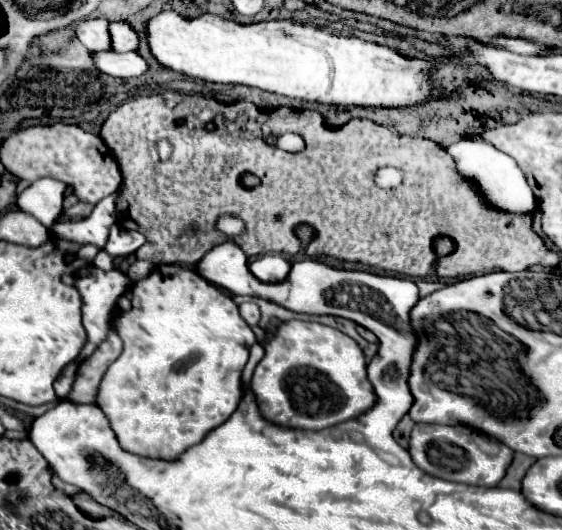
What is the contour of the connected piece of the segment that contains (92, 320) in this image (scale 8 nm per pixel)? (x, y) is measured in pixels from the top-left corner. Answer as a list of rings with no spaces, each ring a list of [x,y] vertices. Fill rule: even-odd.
[[[87,265],[87,267],[79,269],[73,277],[75,277],[75,289],[81,293],[81,301],[83,301],[81,311],[83,311],[83,327],[85,327],[85,331],[87,331],[87,343],[85,343],[85,347],[81,349],[79,357],[77,357],[75,361],[71,361],[71,363],[63,369],[63,373],[59,375],[59,377],[65,377],[65,379],[67,379],[67,385],[57,385],[57,381],[53,383],[53,385],[55,385],[55,393],[57,393],[59,399],[65,399],[65,397],[69,395],[69,389],[73,389],[73,381],[75,381],[75,375],[77,375],[77,369],[79,369],[81,361],[87,359],[87,357],[99,347],[99,343],[107,337],[107,331],[109,331],[109,325],[107,325],[109,313],[111,313],[115,301],[127,291],[127,287],[129,287],[129,283],[131,283],[131,279],[129,279],[125,273],[121,273],[121,271],[117,271],[117,269],[113,269],[113,271],[103,271],[103,269],[95,267],[95,265]]]

